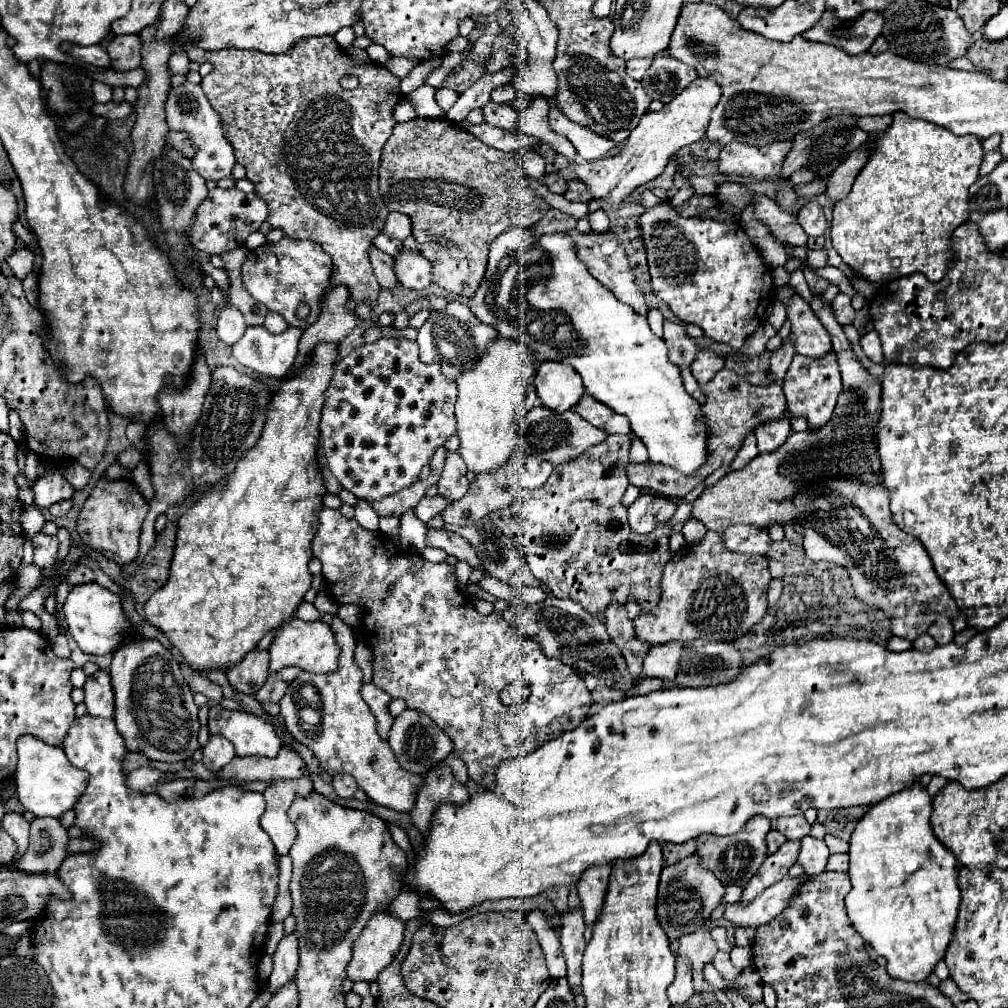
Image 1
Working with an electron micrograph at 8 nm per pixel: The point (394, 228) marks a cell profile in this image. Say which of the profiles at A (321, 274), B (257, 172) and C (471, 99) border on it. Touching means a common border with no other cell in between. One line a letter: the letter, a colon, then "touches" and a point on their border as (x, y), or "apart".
A: apart
B: touches (386, 222)
C: apart

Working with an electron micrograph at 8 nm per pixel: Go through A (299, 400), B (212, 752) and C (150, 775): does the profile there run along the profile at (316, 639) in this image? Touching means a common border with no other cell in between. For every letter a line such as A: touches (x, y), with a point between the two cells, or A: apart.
A: touches (287, 622)
B: apart
C: apart

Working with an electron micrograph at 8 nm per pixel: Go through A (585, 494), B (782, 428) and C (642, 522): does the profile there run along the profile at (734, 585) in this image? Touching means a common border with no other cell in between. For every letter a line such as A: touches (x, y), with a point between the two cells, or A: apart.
A: touches (660, 585)
B: apart
C: apart

